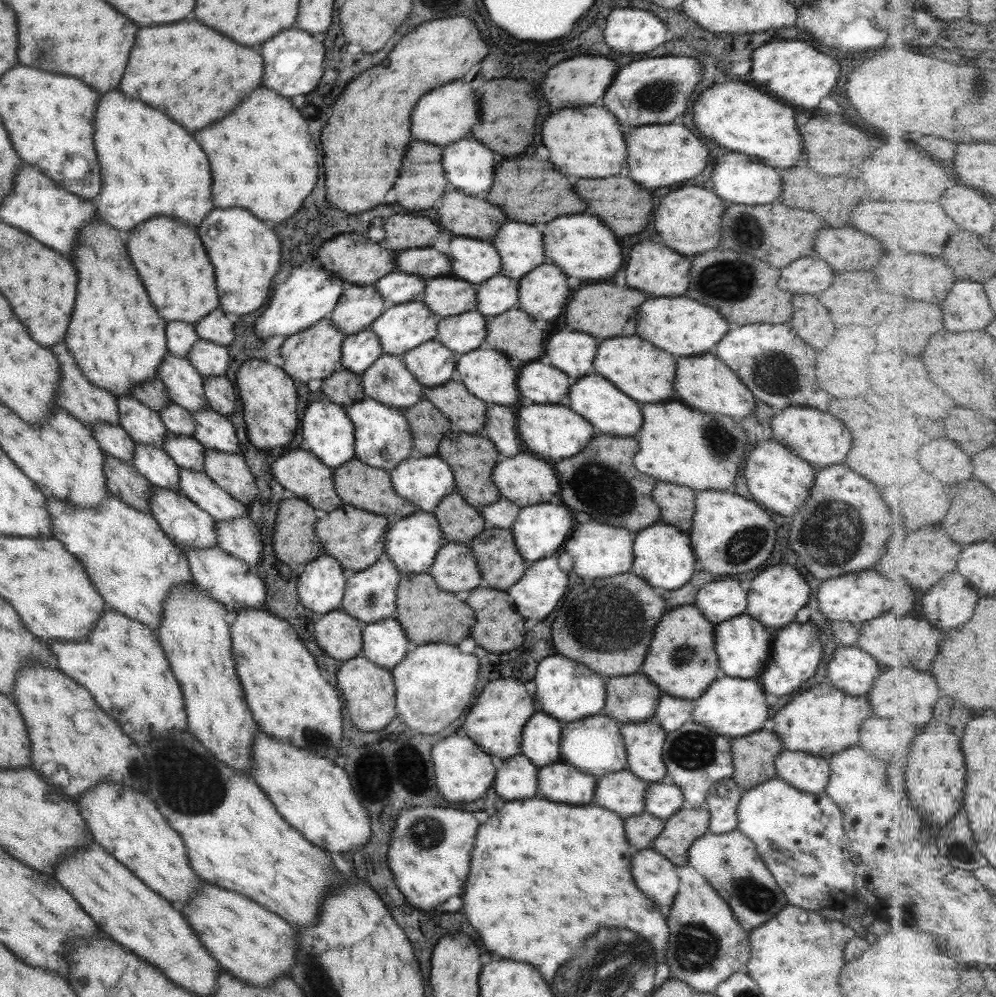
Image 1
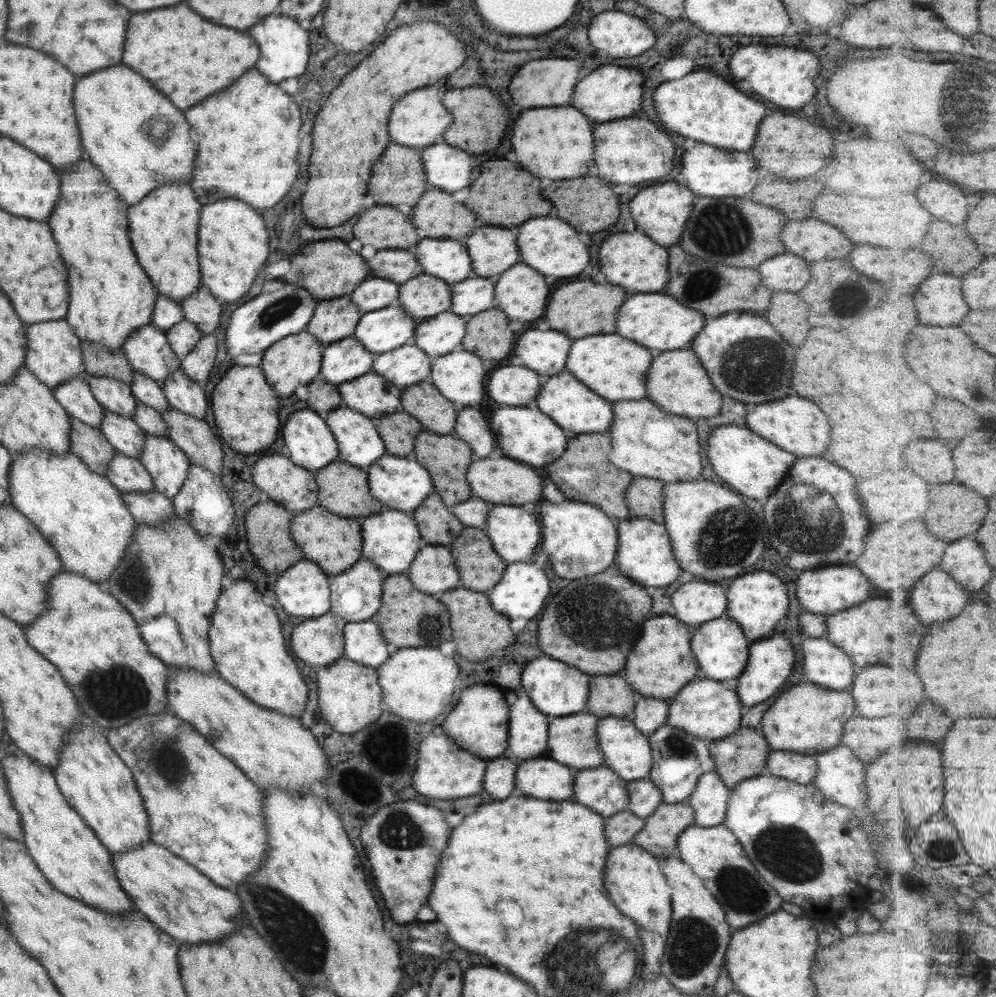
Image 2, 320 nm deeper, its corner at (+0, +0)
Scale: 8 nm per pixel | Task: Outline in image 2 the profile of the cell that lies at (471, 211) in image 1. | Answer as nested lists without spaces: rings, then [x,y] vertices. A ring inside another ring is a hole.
[[[441,190],[423,192],[411,210],[411,223],[427,238],[459,240],[471,234],[475,216]]]

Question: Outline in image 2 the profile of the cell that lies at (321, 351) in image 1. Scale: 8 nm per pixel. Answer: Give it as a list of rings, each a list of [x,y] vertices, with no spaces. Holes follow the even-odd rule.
[[[305,330],[298,334],[287,336],[268,346],[261,354],[261,364],[258,366],[278,398],[293,395],[296,386],[303,386],[318,378],[323,346]]]

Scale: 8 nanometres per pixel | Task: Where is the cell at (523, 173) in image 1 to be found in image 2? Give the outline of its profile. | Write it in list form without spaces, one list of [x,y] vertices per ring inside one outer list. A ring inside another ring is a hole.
[[[487,160],[487,164],[479,168],[479,176],[475,176],[475,182],[469,188],[469,198],[463,204],[467,210],[473,210],[475,216],[483,220],[483,224],[499,224],[499,226],[519,224],[527,218],[545,216],[551,210],[551,204],[543,200],[543,196],[539,196],[539,180],[515,168],[515,164],[507,164],[505,160]]]

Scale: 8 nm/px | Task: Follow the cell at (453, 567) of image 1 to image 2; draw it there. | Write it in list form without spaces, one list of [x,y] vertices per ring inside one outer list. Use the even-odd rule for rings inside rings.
[[[424,544],[419,548],[405,575],[417,590],[428,595],[459,586],[452,556],[442,545]]]

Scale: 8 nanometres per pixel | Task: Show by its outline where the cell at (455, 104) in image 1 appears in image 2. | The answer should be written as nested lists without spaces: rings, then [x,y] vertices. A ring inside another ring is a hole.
[[[439,79],[439,82],[435,82],[433,86],[418,88],[402,94],[399,102],[391,107],[391,114],[387,120],[387,134],[391,142],[407,148],[423,148],[440,141],[452,119],[441,102],[445,91],[444,79]]]

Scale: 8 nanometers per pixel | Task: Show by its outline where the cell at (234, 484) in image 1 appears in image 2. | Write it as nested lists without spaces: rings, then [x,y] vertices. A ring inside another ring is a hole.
[[[171,407],[163,409],[160,417],[166,436],[184,452],[189,462],[200,464],[215,476],[221,476],[221,438],[211,432],[204,419],[196,419]]]

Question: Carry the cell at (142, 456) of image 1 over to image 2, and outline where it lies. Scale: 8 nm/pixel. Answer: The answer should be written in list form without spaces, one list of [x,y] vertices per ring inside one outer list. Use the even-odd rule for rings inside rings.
[[[103,409],[98,429],[115,451],[139,460],[144,433],[133,419]]]

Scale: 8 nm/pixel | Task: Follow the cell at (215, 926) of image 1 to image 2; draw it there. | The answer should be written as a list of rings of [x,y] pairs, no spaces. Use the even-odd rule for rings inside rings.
[[[143,841],[135,848],[110,855],[119,888],[135,904],[135,910],[177,942],[219,940],[245,922],[239,898],[233,892],[211,884],[196,868],[154,842]]]

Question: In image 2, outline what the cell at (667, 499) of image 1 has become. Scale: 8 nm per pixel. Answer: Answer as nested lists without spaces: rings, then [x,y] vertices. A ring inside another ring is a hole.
[[[633,477],[624,490],[628,516],[662,524],[663,485],[659,480]]]

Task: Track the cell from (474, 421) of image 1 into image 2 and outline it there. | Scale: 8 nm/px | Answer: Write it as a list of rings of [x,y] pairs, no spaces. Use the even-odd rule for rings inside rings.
[[[429,380],[403,388],[399,409],[418,420],[426,432],[441,436],[452,434],[456,413],[451,402],[443,398]]]

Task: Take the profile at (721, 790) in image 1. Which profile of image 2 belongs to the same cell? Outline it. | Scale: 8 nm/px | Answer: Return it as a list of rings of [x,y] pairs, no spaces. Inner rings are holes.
[[[714,770],[701,773],[685,802],[693,810],[692,824],[701,828],[721,825],[729,792]]]

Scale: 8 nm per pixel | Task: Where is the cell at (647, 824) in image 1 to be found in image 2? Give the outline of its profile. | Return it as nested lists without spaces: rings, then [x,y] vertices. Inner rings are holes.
[[[628,810],[608,816],[603,821],[603,834],[607,838],[607,844],[609,846],[619,846],[619,844],[631,842],[632,836],[639,832],[644,823],[643,819],[637,818]]]

